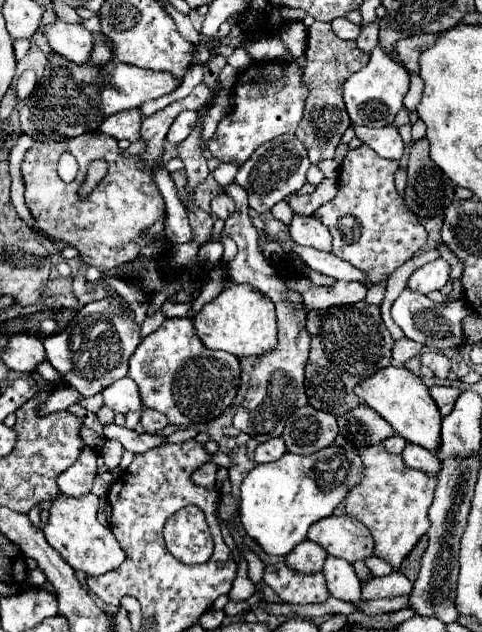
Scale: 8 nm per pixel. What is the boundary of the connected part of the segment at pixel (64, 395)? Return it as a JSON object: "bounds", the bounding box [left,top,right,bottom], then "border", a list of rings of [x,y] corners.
{"bounds":[39,386,83,414],"border":[[[65,386],[65,388],[55,390],[39,410],[41,410],[41,414],[57,412],[57,410],[67,410],[71,404],[79,404],[81,400],[83,400],[83,396],[75,388]]]}

